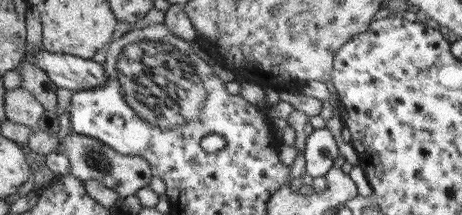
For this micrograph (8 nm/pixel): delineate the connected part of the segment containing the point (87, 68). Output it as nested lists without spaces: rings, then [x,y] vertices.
[[[25,43],[23,55],[27,61],[39,67],[56,88],[70,92],[94,89],[106,83],[102,66],[91,59],[85,60],[68,54],[55,54],[38,46],[31,50]]]

